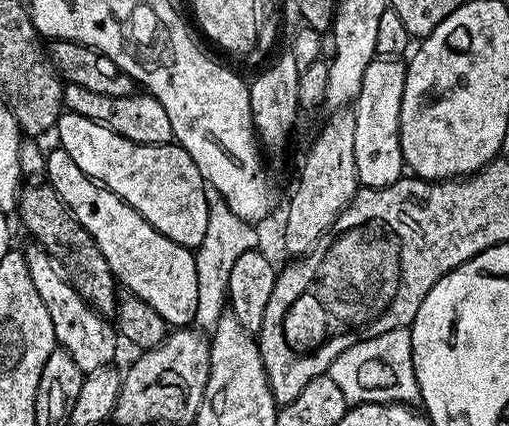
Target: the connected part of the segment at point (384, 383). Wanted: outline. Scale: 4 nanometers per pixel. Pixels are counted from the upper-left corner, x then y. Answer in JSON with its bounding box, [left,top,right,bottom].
[327,328,420,406]

